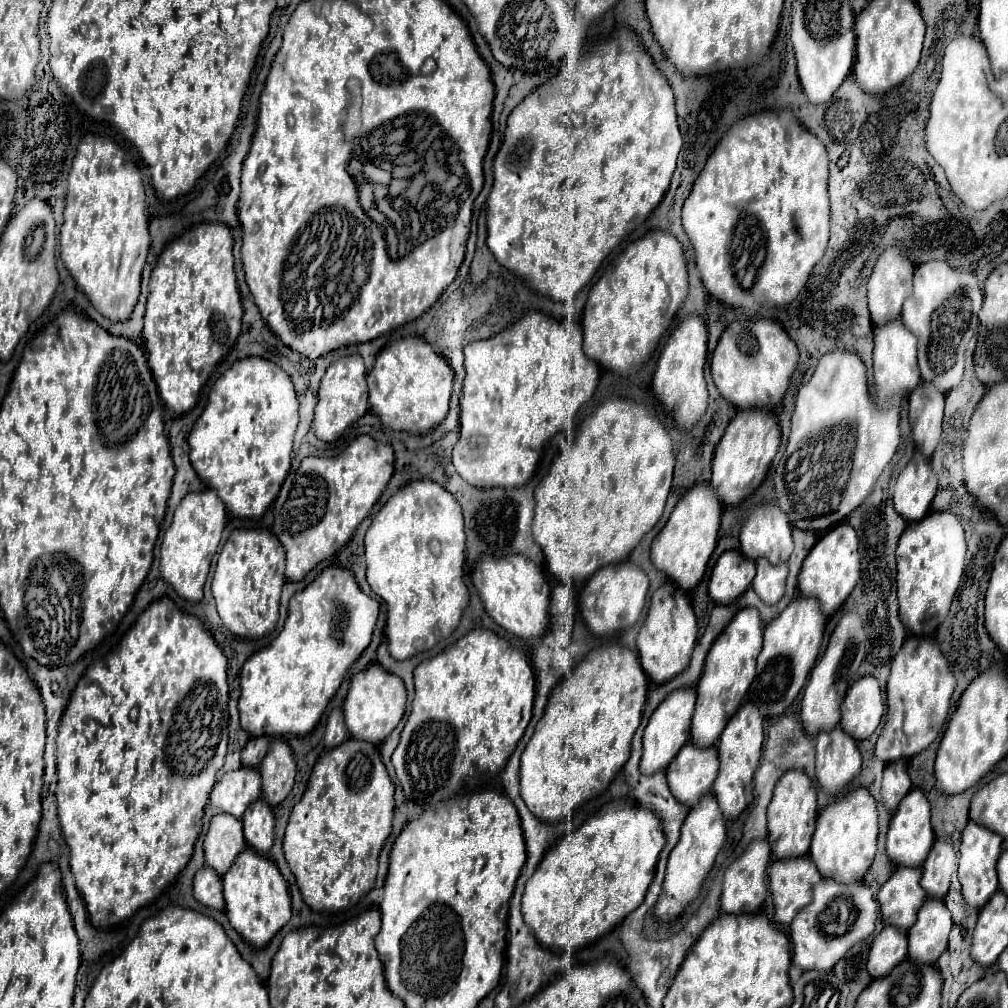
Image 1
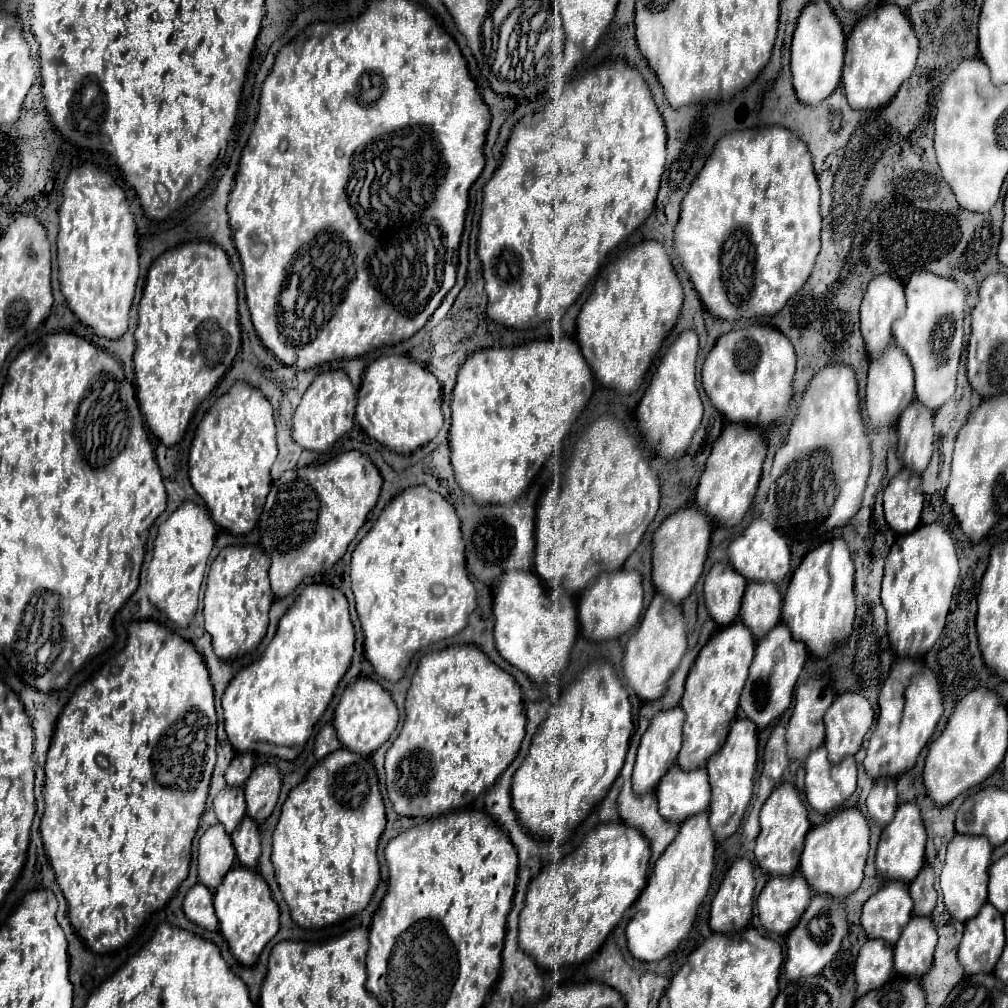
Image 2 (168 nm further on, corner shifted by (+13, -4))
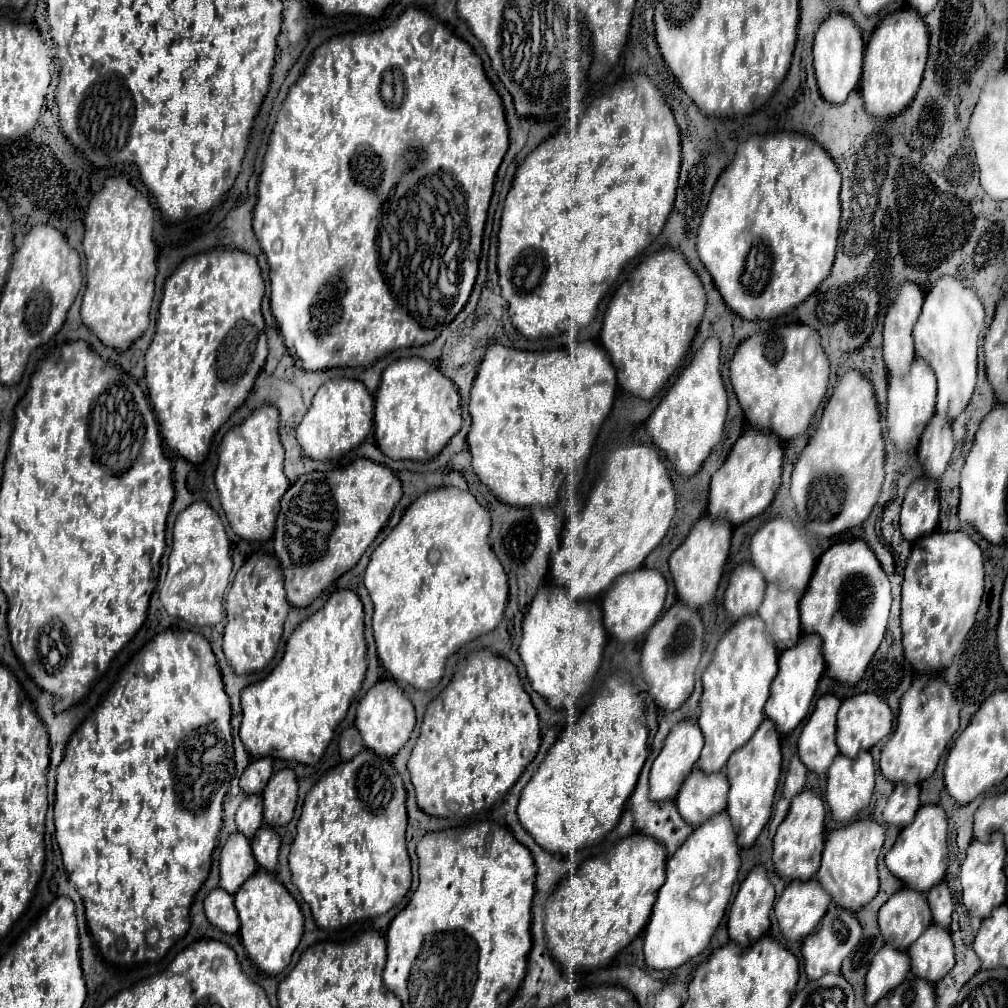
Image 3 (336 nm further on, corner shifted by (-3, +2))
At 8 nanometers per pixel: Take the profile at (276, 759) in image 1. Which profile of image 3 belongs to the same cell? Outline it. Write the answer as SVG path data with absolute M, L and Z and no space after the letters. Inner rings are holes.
M284 768L268 780L264 792L264 822L268 826L284 826L292 820L296 800L298 800L298 784L296 774L290 768Z

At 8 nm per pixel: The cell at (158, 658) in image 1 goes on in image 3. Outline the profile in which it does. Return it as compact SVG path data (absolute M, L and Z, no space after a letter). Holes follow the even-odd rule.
M166 630L158 634L154 640L150 640L140 652L138 652L138 664L134 670L122 672L120 678L112 684L104 700L96 710L90 712L90 716L80 724L80 728L72 734L72 740L68 742L64 760L58 768L58 780L56 780L56 804L54 804L54 824L56 824L56 842L62 852L64 868L68 870L70 880L78 888L84 906L86 906L86 922L92 938L96 940L98 950L102 956L110 962L118 964L136 964L142 960L154 960L162 958L166 950L186 934L190 922L188 922L188 910L194 900L194 894L204 884L210 872L212 864L212 852L216 848L216 838L222 826L222 800L226 796L226 790L234 778L234 746L232 746L232 734L230 734L230 718L232 708L228 704L228 696L224 692L224 682L220 680L220 670L216 668L216 656L208 644L208 640L196 632L180 632L180 630ZM158 930L158 942L148 942L148 932ZM116 940L126 940L126 950L116 948Z

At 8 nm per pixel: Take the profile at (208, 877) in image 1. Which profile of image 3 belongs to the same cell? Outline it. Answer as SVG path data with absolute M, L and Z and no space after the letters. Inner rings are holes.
M214 888L204 900L204 912L210 924L220 928L222 932L228 932L228 934L238 932L240 922L234 908L234 900L232 900L232 894L228 894L226 890Z

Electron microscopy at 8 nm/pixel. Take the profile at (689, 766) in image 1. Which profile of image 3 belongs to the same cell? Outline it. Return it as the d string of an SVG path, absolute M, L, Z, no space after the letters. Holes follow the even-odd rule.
M694 768L676 796L676 806L680 808L680 816L696 828L716 812L726 810L726 794L728 780L724 772L704 774Z

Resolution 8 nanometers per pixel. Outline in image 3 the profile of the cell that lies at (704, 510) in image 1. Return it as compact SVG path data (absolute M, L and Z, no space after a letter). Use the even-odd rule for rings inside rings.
M704 514L690 528L690 534L684 538L684 542L678 546L678 550L672 552L670 574L672 574L674 586L676 586L676 594L690 608L700 608L714 598L714 592L716 592L720 576L722 576L724 562L728 558L730 536L732 536L732 524L728 524L728 520L712 520L708 514Z

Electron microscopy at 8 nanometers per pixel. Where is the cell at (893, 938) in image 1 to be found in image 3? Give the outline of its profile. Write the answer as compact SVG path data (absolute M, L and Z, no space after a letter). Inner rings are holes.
M884 944L880 952L872 958L870 970L866 974L866 1004L874 1006L882 996L904 982L910 972L910 958L906 952Z

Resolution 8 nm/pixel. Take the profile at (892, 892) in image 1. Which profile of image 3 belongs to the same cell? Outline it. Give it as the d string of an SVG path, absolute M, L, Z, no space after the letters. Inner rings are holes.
M902 888L892 894L878 910L878 926L888 944L898 950L908 946L932 924L926 894Z

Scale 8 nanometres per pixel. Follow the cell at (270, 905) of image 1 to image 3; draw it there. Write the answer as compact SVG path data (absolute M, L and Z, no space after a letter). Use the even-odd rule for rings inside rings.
M258 868L258 872L254 872L254 876L250 876L234 894L234 906L240 916L240 940L250 960L266 974L282 972L290 964L304 928L300 906L292 894L276 880L274 874Z

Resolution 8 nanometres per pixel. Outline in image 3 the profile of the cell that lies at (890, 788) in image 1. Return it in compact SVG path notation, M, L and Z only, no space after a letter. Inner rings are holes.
M894 784L894 792L888 798L888 806L882 812L882 818L888 824L894 826L908 826L914 820L916 810L920 808L920 800L918 800L918 786L916 784Z

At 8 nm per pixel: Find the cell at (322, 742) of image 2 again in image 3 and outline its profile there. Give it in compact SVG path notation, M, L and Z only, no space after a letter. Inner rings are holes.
M354 726L342 730L340 740L338 740L338 750L340 750L340 758L342 758L342 760L350 760L350 758L354 758L358 752L364 750L364 742L362 742L362 738L360 738L360 732L358 732Z

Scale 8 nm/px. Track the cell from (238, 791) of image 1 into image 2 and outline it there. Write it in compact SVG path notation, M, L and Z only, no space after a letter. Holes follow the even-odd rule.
M228 786L222 790L214 800L214 812L228 834L242 822L246 816L246 802L244 802L244 788Z

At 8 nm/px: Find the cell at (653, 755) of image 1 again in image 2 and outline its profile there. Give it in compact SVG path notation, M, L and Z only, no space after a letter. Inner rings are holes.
M682 708L664 710L660 714L656 714L656 718L652 718L652 726L646 730L646 734L640 740L636 766L634 766L634 774L632 774L632 788L636 790L636 794L654 792L660 778L676 764L676 756L682 746L682 722L684 722Z

